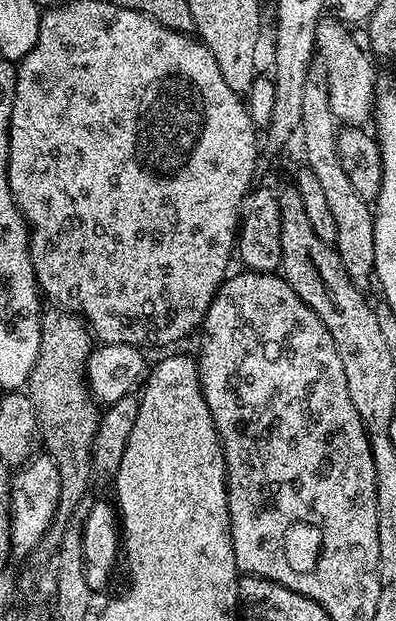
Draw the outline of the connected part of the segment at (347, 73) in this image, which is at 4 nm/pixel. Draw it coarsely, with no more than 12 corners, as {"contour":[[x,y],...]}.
{"contour":[[332,16],[315,48],[331,112],[346,127],[374,117],[379,89],[370,51]]}

